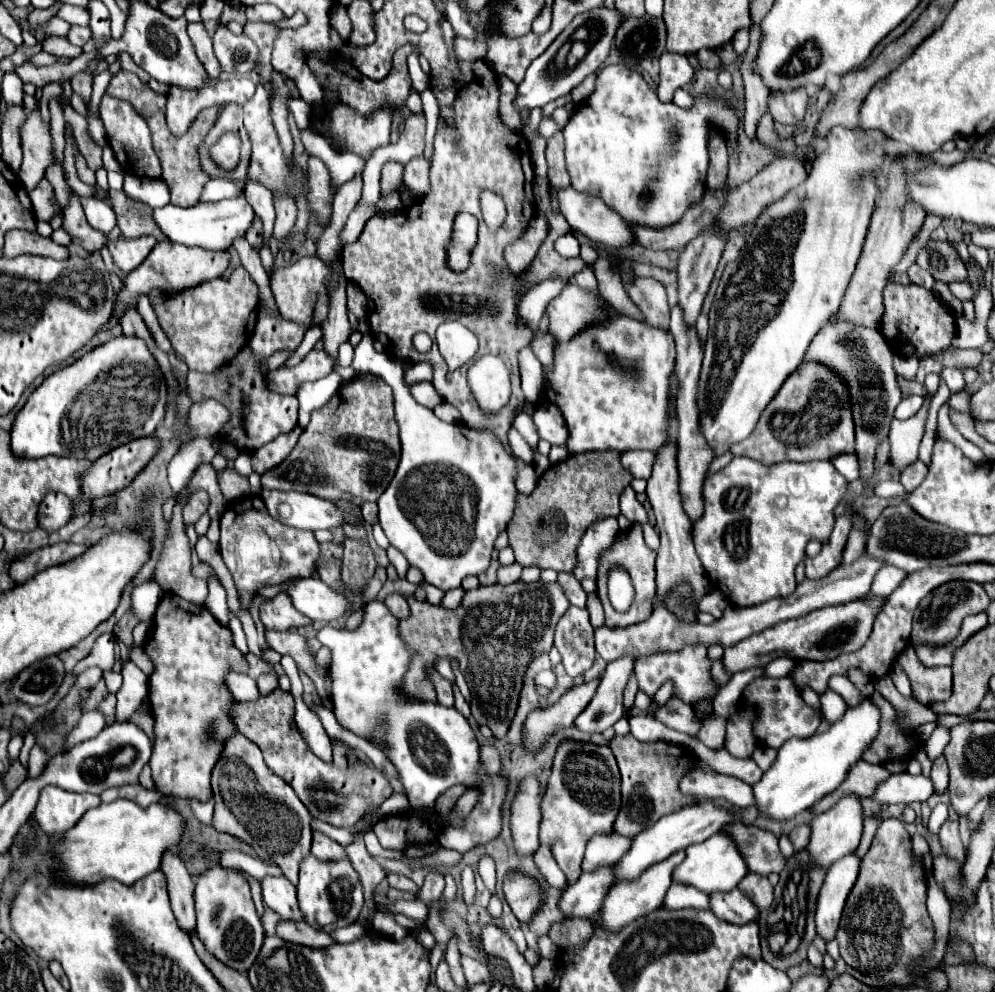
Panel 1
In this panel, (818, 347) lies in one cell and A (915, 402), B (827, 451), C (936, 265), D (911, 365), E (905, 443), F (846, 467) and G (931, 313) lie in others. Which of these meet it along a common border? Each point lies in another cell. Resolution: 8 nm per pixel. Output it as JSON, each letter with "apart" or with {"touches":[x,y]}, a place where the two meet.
{"A":{"touches":[897,406]},"B":{"touches":[847,393]},"C":"apart","D":{"touches":[893,365]},"E":{"touches":[889,427]},"F":{"touches":[858,463]},"G":{"touches":[887,341]}}

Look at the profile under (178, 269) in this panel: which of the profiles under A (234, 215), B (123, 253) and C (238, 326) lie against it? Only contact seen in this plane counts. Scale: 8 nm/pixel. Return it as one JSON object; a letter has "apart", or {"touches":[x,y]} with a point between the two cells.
{"A":{"touches":[196,246]},"B":{"touches":[143,260]},"C":{"touches":[182,291]}}

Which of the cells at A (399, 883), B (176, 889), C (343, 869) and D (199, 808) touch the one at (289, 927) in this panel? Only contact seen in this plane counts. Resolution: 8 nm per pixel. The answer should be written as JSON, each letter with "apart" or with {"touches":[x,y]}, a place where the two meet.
{"A":"apart","B":"apart","C":{"touches":[314,927]},"D":"apart"}

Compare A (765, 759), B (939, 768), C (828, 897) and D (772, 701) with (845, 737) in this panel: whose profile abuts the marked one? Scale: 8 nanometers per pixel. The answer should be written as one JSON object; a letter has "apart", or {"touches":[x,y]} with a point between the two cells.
{"A":{"touches":[773,760]},"B":"apart","C":"apart","D":{"touches":[796,737]}}

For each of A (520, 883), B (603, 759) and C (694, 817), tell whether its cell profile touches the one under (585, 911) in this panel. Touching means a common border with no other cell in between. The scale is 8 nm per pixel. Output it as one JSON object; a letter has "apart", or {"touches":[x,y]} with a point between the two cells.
{"A":"apart","B":{"touches":[575,880]},"C":{"touches":[612,874]}}

